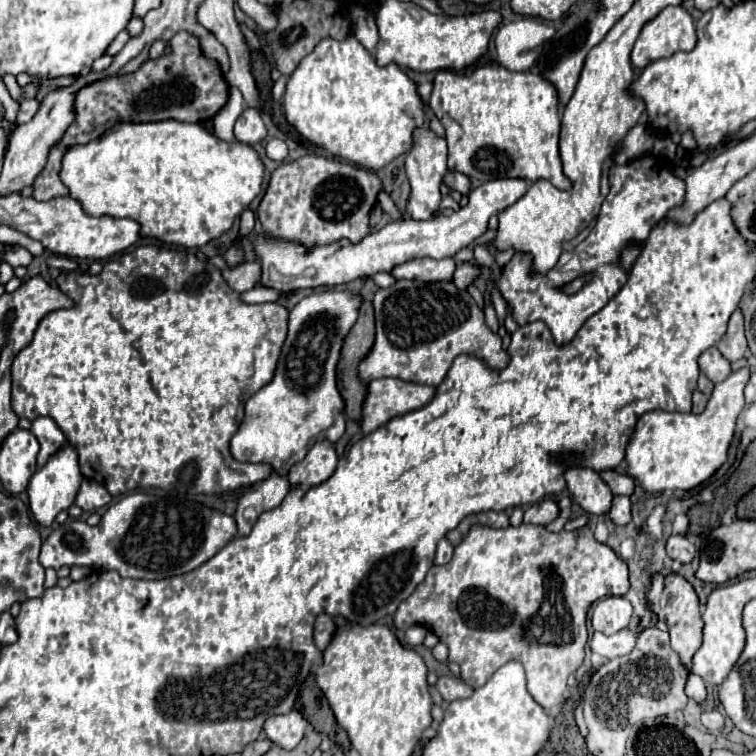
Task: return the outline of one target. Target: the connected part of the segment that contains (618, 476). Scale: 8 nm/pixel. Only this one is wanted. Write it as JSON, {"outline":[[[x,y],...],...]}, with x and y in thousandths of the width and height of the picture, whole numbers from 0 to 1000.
{"outline":[[[804,620],[804,623],[794,626],[794,631],[810,647],[812,655],[836,655],[836,649],[839,649],[839,634],[833,628],[823,628],[823,626]]]}

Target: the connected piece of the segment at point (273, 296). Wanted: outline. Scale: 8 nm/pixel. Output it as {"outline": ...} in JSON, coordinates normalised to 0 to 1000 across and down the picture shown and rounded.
{"outline":[[[344,377],[331,385],[317,388],[317,398],[323,398],[323,401],[352,401],[352,398],[368,398],[368,396],[370,396],[368,385],[360,385],[354,380],[344,380]]]}

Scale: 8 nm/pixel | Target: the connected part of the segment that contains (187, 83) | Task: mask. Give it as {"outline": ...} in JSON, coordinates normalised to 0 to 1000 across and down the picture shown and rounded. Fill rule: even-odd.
{"outline":[[[246,41],[233,44],[225,52],[225,70],[212,78],[196,78],[188,89],[172,99],[151,99],[135,107],[127,107],[101,126],[101,160],[90,168],[82,187],[66,200],[58,226],[45,242],[42,261],[50,266],[63,266],[77,258],[90,258],[87,245],[79,239],[79,210],[90,192],[116,189],[135,179],[153,163],[196,163],[196,160],[249,160],[262,163],[280,157],[302,131],[302,112],[286,81],[272,78],[265,67],[262,52]],[[127,176],[127,179],[124,179]]]}

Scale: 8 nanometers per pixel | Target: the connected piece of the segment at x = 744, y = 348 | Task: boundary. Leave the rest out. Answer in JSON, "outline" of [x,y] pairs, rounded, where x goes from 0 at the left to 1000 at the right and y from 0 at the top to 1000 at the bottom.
{"outline":[[[979,411],[968,414],[968,419],[963,425],[963,438],[950,451],[950,462],[963,478],[976,478],[989,467],[989,456],[987,456],[987,446],[984,446],[984,422],[981,422]]]}

